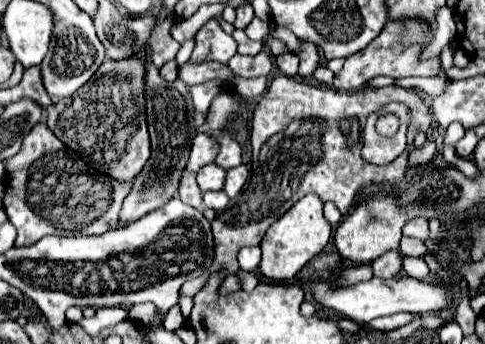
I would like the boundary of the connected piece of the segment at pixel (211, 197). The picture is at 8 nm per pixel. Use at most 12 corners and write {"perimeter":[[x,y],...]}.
{"perimeter":[[222,190],[204,192],[204,204],[224,210],[230,198]]}

